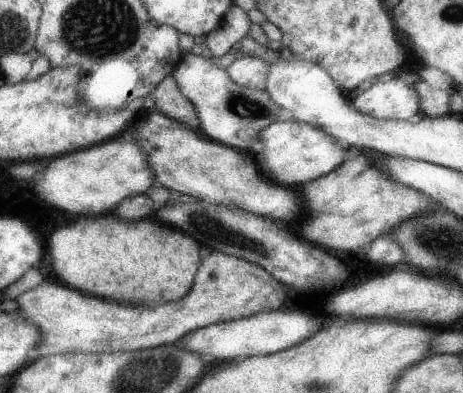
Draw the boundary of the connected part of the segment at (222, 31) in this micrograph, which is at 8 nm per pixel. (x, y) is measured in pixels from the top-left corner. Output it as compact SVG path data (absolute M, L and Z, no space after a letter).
M237 5L229 6L221 26L217 26L213 32L205 36L204 42L211 50L212 57L220 58L225 52L230 52L231 45L248 34L249 26L251 21L247 13Z

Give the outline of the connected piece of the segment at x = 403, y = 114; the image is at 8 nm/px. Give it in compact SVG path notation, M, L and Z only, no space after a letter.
M396 75L389 82L376 82L371 88L350 98L349 104L357 112L377 120L407 121L419 111L419 96L412 85L405 84Z

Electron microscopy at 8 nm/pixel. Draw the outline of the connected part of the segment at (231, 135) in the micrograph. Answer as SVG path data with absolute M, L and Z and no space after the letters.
M191 53L184 54L170 74L179 92L193 104L203 136L241 152L259 152L257 132L277 121L280 109L267 91L239 86L212 60Z

